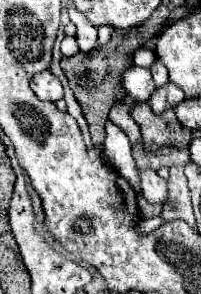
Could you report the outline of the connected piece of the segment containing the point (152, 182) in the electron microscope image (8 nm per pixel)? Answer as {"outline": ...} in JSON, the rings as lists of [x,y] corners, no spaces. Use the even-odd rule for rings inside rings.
{"outline":[[[140,170],[144,198],[150,204],[166,204],[168,202],[168,186],[166,180],[160,178],[154,170]]]}

